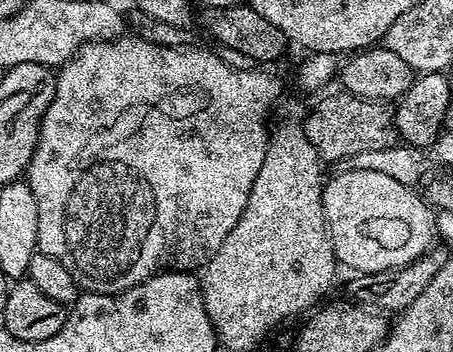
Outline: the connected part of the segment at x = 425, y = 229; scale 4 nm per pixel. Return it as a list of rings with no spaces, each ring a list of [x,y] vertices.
[[[350,170],[349,173],[335,174],[324,185],[324,197],[322,206],[324,207],[324,221],[328,224],[328,237],[332,239],[332,249],[336,252],[337,261],[348,268],[353,268],[356,274],[373,274],[372,272],[391,273],[397,268],[405,268],[407,264],[412,264],[425,252],[433,247],[432,239],[436,236],[436,216],[437,213],[430,207],[429,201],[423,195],[416,193],[415,187],[408,187],[395,178],[390,178],[387,174],[380,174],[377,170]]]

